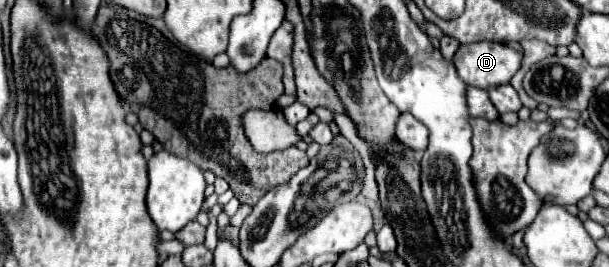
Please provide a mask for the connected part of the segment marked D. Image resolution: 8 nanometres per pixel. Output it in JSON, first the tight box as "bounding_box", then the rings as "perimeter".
{"bounding_box":[453,42,523,88],"perimeter":[[[475,42],[461,44],[453,64],[459,78],[477,88],[493,84],[507,84],[521,68],[523,54],[511,46],[499,42]]]}

